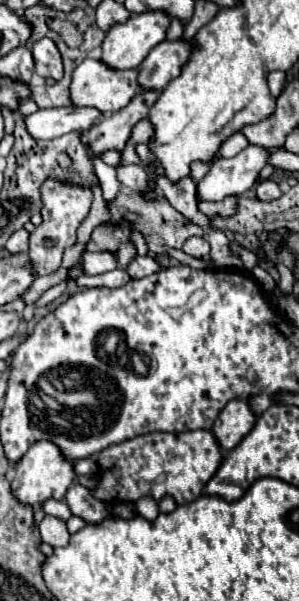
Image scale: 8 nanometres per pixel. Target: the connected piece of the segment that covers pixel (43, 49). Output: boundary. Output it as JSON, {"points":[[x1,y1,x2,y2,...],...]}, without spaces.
{"points":[[41,38,33,44,33,60,35,60,35,72,43,78,61,80,63,78,63,64,61,54,53,40]]}

